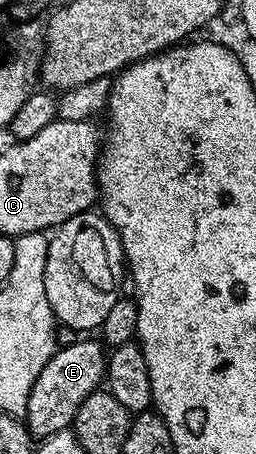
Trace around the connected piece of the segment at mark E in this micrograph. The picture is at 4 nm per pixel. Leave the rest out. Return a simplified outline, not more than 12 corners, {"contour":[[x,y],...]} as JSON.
{"contour":[[58,346],[31,385],[31,436],[66,430],[102,386],[107,351]]}

